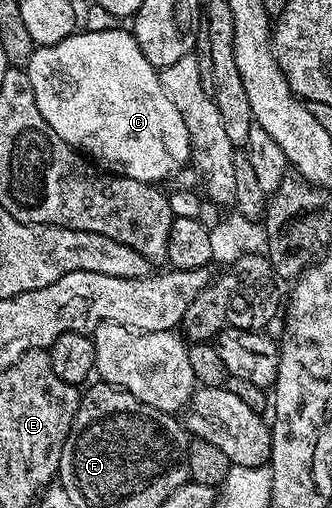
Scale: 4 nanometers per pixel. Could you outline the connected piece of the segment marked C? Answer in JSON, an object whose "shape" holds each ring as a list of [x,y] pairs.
{"shape":[[[128,28],[75,31],[59,43],[34,48],[27,62],[27,72],[45,116],[63,137],[84,145],[86,158],[119,171],[123,177],[148,183],[162,183],[185,164],[190,164],[187,123],[183,123],[183,115],[161,86],[158,70],[147,61]]]}

